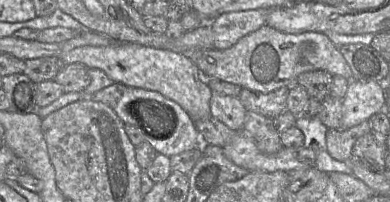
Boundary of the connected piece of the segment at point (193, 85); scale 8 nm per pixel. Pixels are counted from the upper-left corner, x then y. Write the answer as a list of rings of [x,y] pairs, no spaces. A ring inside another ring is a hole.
[[[116,42],[108,46],[83,46],[59,54],[63,65],[81,63],[89,68],[103,70],[114,83],[129,87],[157,91],[177,102],[193,122],[205,120],[211,115],[212,91],[207,79],[197,66],[182,54],[138,43]]]

